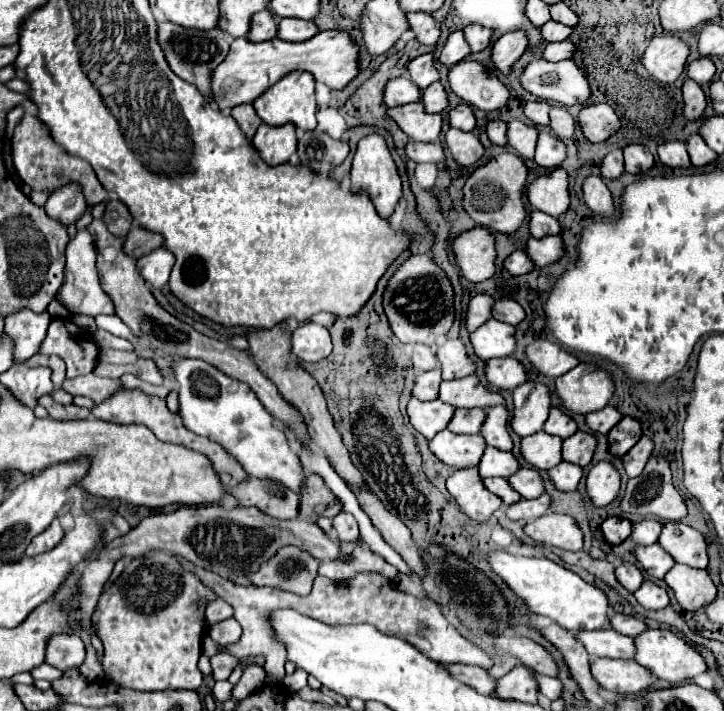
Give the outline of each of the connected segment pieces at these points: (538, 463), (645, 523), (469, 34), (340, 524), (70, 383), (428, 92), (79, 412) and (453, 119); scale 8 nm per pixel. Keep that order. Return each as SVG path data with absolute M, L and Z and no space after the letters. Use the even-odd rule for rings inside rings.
M542 430L542 432L522 438L520 454L532 468L550 470L562 462L560 446L562 446L562 440L558 436L550 436Z
M644 518L640 522L636 522L632 526L632 534L630 538L636 542L636 544L642 544L642 546L650 546L658 540L660 536L660 530L662 530L662 524L654 518Z
M468 24L462 32L464 32L464 38L472 52L480 52L480 50L488 48L490 38L492 38L492 32L488 32L488 28L484 28L480 24Z
M340 512L334 520L332 520L332 526L338 534L338 540L340 542L356 542L358 540L358 524L354 520L352 514L346 514L346 512Z
M86 374L86 376L72 378L72 380L64 380L64 390L70 392L72 396L92 398L96 404L100 404L108 396L112 396L116 390L120 390L120 380L100 378L96 374Z
M432 82L426 90L422 90L420 102L424 106L426 112L434 114L434 112L442 112L448 106L448 98L444 92L444 86L440 82Z
M44 396L44 398L40 398L40 402L38 402L40 406L44 406L48 412L50 412L50 416L52 418L56 418L56 420L76 420L76 418L90 418L90 410L84 410L84 408L80 408L80 406L74 406L74 404L70 404L70 406L60 406L60 404L56 404L50 396Z
M460 104L448 112L448 120L452 128L460 128L462 132L472 132L476 126L476 118L468 104Z

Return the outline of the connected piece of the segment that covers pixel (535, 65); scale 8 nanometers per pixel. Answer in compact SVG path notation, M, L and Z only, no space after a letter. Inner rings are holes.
M532 60L520 74L520 84L540 102L554 102L562 106L586 104L590 88L584 70L574 60L546 62Z

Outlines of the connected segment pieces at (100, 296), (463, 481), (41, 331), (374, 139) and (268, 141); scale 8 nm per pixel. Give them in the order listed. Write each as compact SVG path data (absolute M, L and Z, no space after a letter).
M82 230L76 234L74 240L68 242L66 246L66 280L56 296L70 312L78 314L88 314L88 316L98 316L98 314L114 314L114 304L110 296L100 288L98 282L98 272L96 272L96 250L92 236Z
M476 468L456 470L446 480L446 490L454 496L460 512L476 522L486 522L502 504L500 498L492 496L484 486Z
M20 310L4 316L4 334L14 344L14 362L24 364L30 356L34 356L46 336L50 324L48 312L32 312L32 310Z
M368 134L366 138L360 140L358 144L358 150L356 150L356 156L354 156L354 164L352 164L352 170L350 170L350 180L352 180L352 186L350 190L352 192L368 192L376 212L382 216L382 218L390 218L396 210L396 204L398 200L402 198L402 182L400 182L400 176L398 176L398 170L396 170L396 164L388 152L388 146L386 146L386 140L378 134Z
M262 124L252 138L252 144L266 164L284 164L296 152L296 128L292 124L284 124L280 128Z

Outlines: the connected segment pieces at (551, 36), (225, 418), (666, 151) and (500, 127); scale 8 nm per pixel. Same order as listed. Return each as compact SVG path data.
M550 20L544 26L540 26L540 34L542 34L542 40L546 40L546 42L560 42L572 34L572 28Z
M182 360L176 362L172 370L180 384L178 414L184 428L220 444L242 464L242 468L250 476L282 482L284 486L300 494L300 484L306 478L300 458L290 448L284 432L276 426L274 418L266 412L248 384L228 378L204 360Z
M670 140L670 142L660 144L658 158L664 166L670 166L670 168L690 168L690 158L688 158L686 146L680 140L676 140L676 142Z
M488 120L486 134L488 134L488 140L492 144L506 146L506 124L502 120Z

